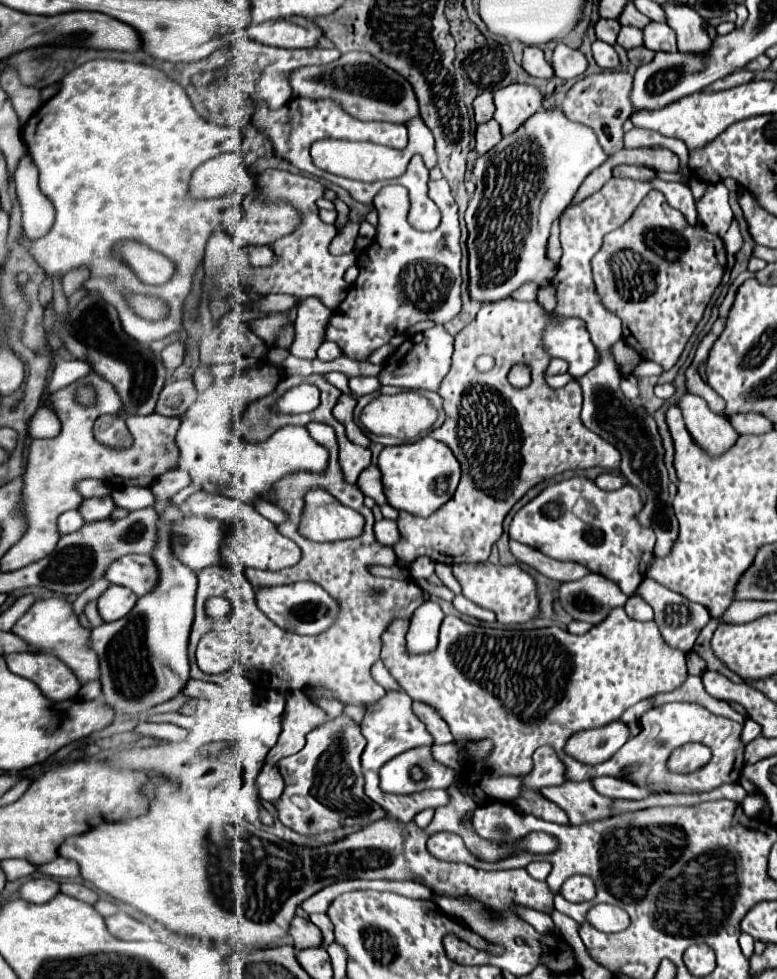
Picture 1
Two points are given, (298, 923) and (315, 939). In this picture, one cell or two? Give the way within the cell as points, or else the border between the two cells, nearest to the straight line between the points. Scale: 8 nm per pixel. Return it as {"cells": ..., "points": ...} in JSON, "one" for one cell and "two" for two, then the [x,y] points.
{"cells":"one","points":[[306,931]]}

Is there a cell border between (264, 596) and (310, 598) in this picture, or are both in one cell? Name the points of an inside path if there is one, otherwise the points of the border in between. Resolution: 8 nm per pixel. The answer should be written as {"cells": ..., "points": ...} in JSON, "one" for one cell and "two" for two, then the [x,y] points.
{"cells":"one","points":[[287,591]]}

